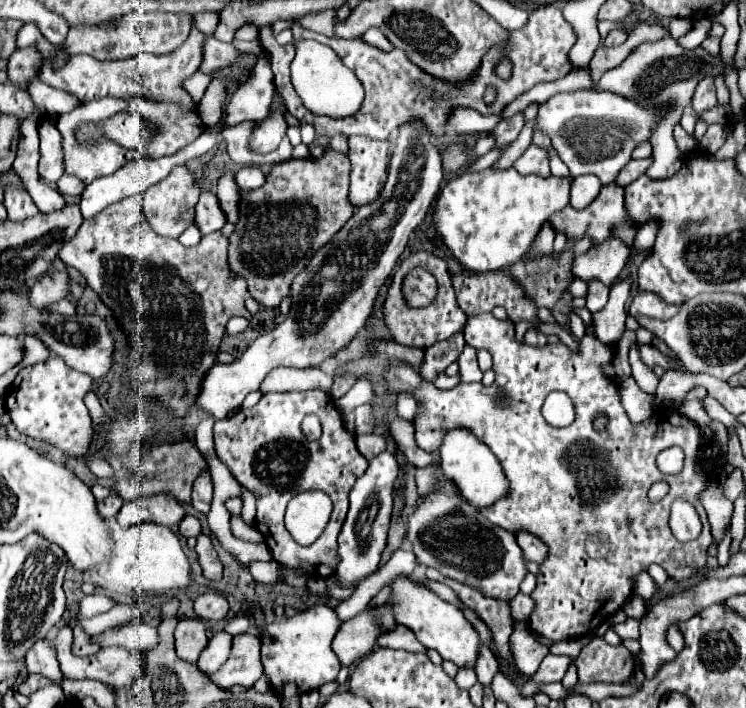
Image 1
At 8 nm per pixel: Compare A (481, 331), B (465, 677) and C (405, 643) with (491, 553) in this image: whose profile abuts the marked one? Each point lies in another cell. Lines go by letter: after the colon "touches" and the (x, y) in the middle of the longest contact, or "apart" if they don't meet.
A: touches (493, 523)
B: apart
C: apart

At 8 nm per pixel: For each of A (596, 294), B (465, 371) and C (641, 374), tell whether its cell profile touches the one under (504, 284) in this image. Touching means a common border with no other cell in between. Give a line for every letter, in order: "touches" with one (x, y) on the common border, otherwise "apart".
A: apart
B: apart
C: apart

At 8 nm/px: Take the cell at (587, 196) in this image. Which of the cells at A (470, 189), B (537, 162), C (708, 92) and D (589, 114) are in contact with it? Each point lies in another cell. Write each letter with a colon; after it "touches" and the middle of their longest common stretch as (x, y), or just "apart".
A: touches (569, 190)
B: apart
C: apart
D: touches (591, 174)

